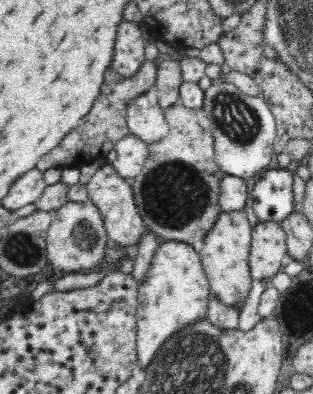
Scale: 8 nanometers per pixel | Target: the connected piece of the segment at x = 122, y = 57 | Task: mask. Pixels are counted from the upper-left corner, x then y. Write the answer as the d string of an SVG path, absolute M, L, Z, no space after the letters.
M123 22L117 30L117 44L113 56L113 68L121 74L120 79L132 78L146 62L146 42L141 29L133 22Z

